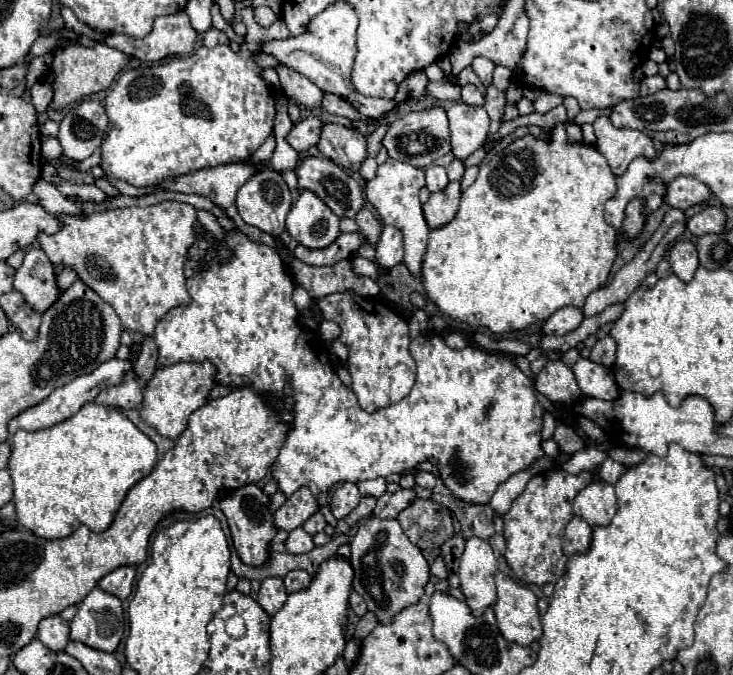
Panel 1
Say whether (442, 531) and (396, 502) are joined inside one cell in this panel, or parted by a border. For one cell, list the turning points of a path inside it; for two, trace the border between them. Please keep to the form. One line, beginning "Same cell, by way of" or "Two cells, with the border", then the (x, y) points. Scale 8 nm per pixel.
Two cells, with the border (396, 518), (402, 511), (404, 511), (404, 509), (407, 509), (410, 505), (412, 505), (412, 503), (417, 498)

